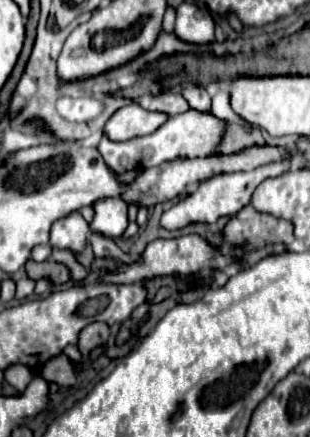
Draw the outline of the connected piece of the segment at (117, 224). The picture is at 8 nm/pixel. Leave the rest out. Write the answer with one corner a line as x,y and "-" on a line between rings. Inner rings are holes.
103,199
95,203
95,219
91,221
91,231
101,233
109,239
117,239
127,229
127,207
121,199

